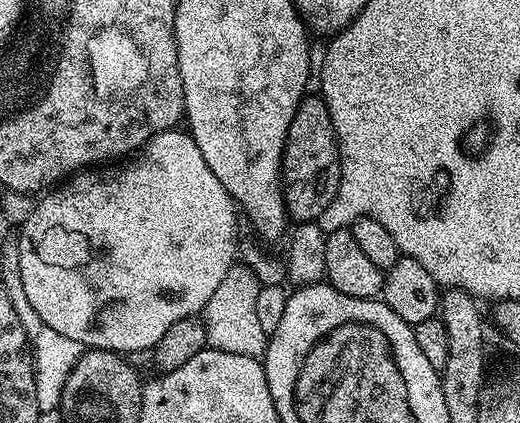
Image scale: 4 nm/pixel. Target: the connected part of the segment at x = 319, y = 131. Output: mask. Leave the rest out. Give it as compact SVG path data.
M304 96L297 107L293 123L289 127L287 142L283 148L283 188L287 202L287 216L292 222L318 222L319 216L333 203L341 183L341 163L339 162L339 144L333 131L333 119L329 117L329 107L323 102L322 96Z

